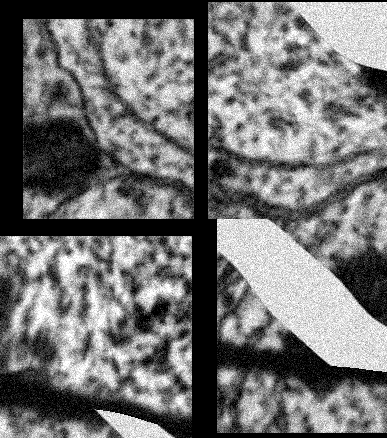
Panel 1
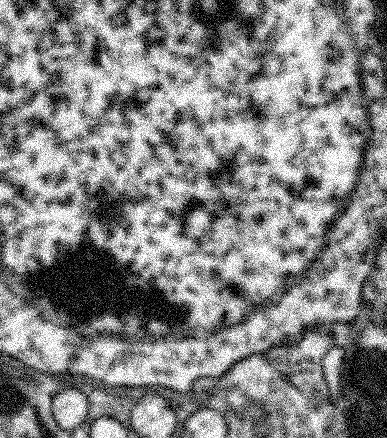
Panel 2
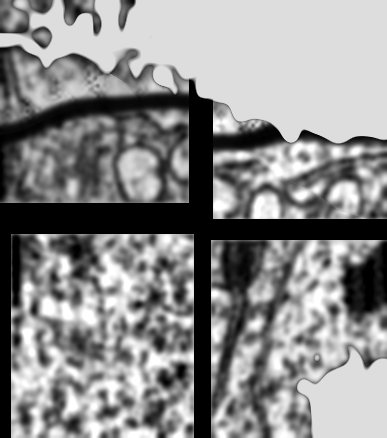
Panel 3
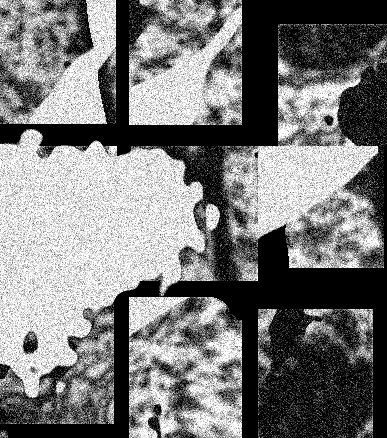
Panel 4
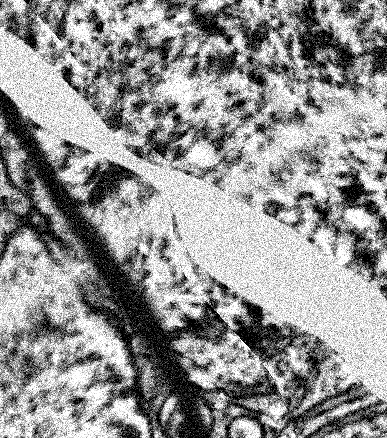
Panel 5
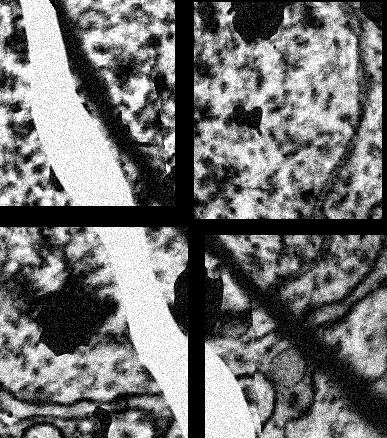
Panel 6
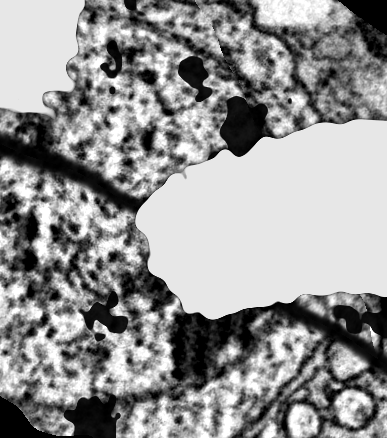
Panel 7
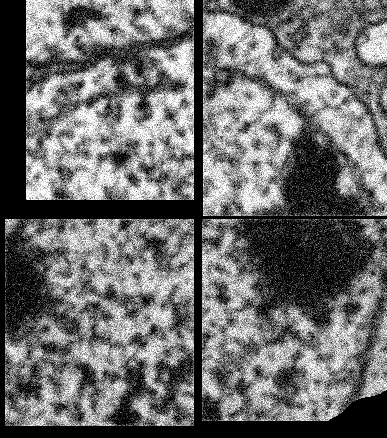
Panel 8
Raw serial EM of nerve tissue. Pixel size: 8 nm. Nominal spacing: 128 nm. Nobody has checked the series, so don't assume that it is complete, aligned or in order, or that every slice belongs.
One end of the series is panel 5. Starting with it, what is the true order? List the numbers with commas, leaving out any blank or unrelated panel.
5, 6, 7, 2, 3, 4, 8, 1

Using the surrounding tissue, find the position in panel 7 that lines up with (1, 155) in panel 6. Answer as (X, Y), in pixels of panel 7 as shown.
(66, 322)

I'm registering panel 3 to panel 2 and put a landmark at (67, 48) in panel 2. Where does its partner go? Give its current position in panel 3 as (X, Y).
(168, 301)

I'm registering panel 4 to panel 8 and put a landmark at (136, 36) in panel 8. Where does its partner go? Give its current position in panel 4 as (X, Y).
(361, 202)

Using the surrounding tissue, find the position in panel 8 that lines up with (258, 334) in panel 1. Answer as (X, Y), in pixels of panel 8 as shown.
(386, 256)

